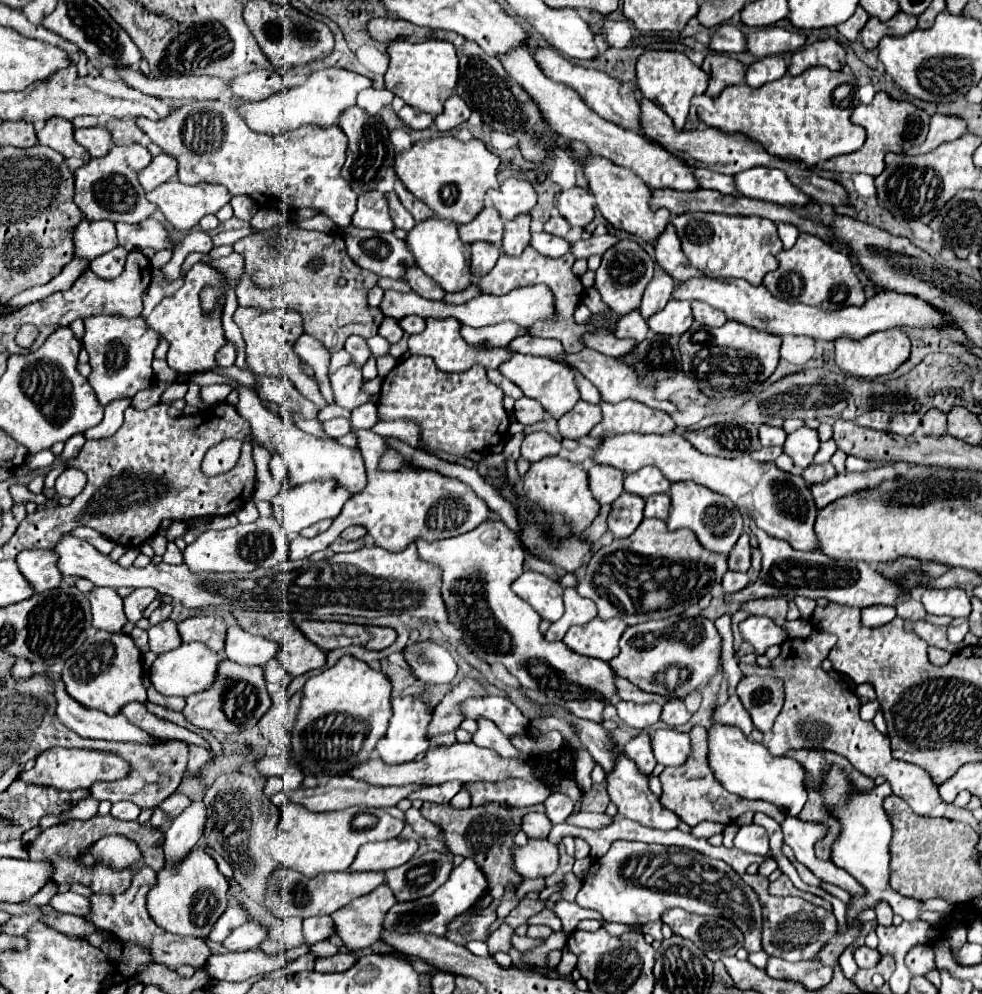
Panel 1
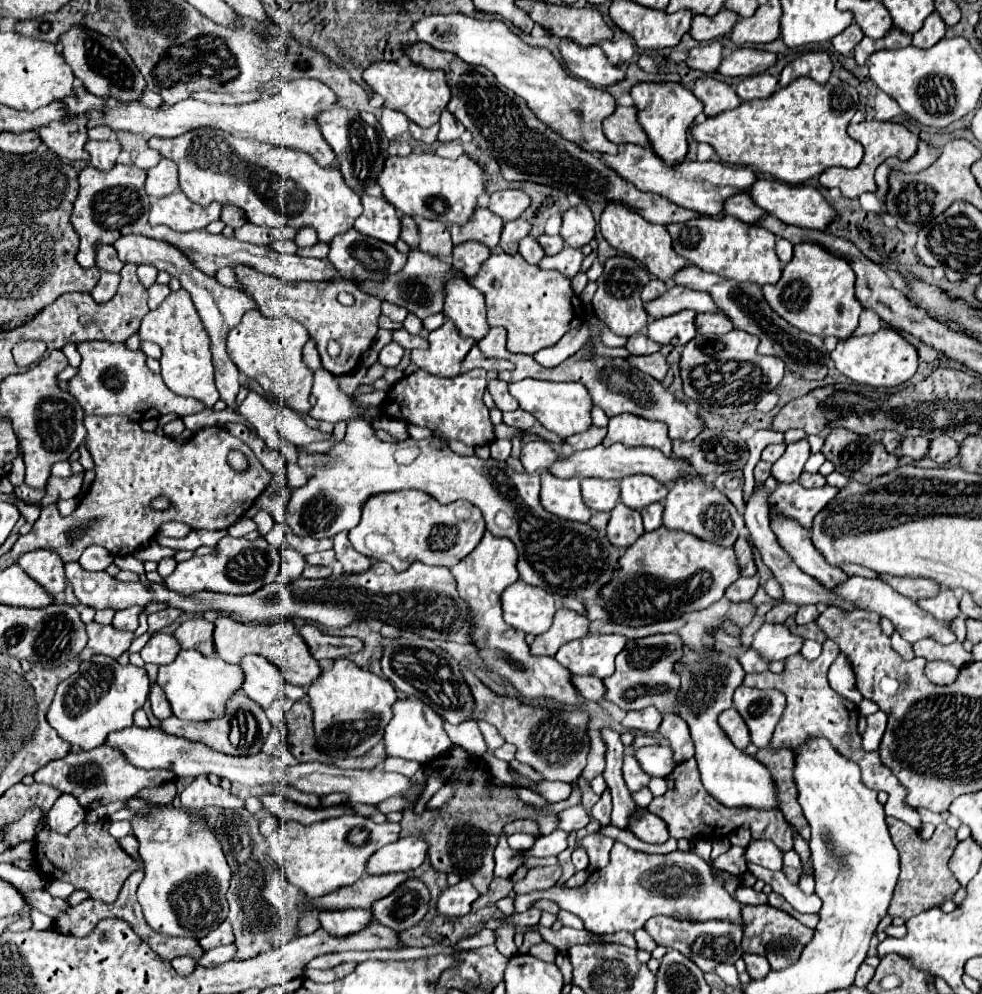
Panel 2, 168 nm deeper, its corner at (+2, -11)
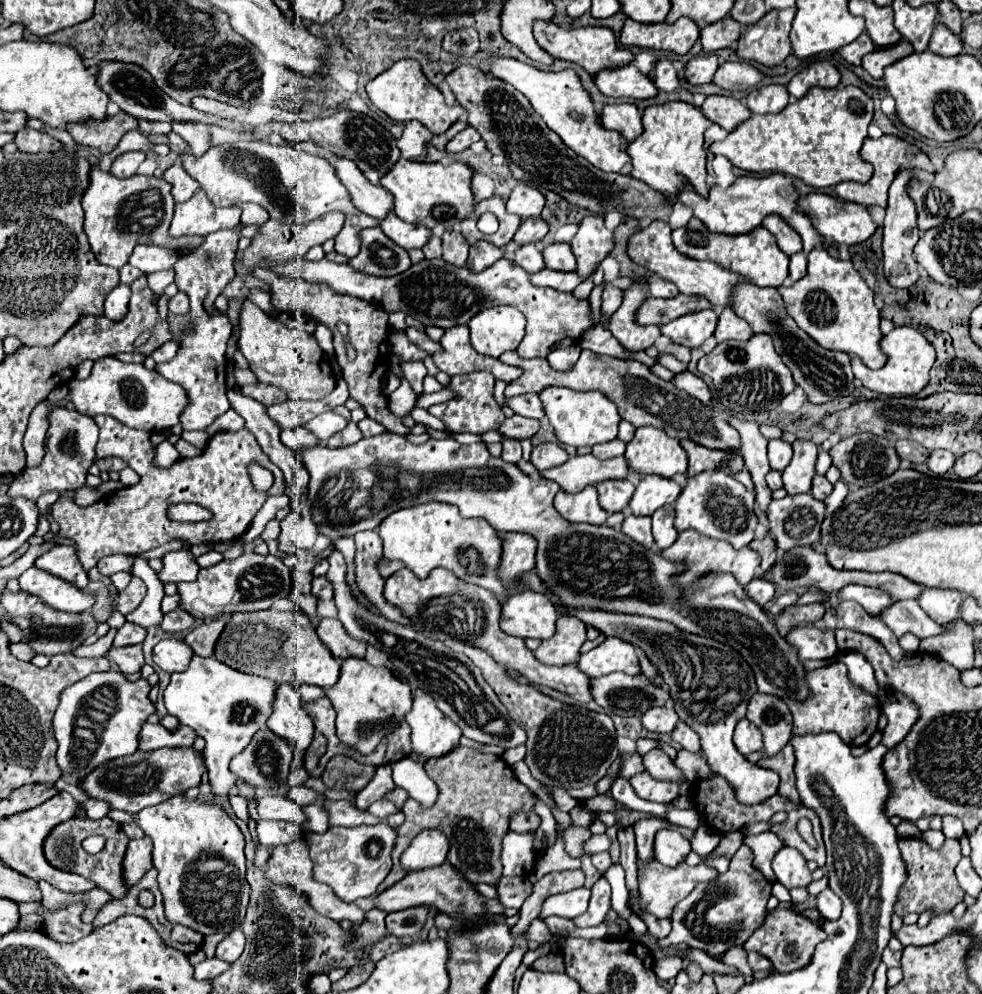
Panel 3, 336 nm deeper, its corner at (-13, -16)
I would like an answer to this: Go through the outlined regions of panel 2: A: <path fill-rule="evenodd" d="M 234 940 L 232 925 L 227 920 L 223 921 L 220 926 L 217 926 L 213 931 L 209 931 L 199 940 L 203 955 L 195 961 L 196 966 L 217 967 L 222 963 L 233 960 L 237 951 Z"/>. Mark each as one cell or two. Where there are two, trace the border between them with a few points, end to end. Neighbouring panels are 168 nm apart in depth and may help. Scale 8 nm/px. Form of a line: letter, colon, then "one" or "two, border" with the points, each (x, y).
A: two, border (233, 944), (222, 944), (203, 951)

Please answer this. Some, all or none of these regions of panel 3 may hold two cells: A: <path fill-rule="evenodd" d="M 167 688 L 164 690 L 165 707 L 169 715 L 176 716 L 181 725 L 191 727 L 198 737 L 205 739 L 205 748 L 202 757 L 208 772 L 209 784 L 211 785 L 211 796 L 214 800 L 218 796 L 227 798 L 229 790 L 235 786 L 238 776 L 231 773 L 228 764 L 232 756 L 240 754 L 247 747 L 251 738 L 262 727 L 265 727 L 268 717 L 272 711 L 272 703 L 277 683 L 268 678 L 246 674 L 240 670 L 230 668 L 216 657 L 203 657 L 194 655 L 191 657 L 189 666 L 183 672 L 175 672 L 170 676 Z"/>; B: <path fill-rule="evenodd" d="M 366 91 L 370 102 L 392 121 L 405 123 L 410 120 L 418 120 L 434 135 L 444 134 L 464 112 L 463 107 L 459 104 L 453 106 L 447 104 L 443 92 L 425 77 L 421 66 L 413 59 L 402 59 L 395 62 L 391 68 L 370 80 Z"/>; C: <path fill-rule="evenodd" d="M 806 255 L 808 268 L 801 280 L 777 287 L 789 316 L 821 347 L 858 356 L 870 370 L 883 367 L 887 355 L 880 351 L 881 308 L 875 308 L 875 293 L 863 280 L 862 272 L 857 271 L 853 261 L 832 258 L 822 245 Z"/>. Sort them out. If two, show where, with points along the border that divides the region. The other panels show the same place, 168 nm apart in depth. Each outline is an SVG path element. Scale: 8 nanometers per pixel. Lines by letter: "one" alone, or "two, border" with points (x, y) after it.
A: one
B: one
C: one

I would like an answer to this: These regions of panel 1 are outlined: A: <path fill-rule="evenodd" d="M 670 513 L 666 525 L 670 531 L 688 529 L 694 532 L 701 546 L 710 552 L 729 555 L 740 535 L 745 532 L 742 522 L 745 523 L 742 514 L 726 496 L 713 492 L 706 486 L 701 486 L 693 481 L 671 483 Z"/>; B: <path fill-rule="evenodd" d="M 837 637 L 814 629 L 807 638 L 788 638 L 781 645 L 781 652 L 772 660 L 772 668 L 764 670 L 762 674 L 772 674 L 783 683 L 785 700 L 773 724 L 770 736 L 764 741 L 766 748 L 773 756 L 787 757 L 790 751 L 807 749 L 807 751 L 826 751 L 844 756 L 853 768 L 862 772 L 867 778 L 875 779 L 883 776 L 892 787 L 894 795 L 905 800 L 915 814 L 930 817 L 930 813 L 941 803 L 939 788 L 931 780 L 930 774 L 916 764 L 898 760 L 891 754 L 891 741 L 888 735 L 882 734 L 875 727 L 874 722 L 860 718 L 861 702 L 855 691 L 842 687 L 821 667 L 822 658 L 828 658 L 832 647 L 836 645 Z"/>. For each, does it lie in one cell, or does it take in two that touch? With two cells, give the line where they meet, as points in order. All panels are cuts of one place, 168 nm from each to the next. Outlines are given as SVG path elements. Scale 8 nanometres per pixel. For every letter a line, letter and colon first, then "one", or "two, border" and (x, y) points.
A: one
B: one

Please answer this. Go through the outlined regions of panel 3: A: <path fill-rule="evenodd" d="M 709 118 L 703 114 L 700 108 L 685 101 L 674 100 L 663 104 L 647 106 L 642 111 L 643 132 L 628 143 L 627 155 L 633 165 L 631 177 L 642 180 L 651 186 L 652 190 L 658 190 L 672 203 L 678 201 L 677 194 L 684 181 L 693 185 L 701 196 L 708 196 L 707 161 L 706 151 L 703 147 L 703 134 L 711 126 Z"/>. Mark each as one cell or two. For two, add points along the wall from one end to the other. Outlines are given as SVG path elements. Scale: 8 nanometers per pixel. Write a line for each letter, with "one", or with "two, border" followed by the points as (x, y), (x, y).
A: one

